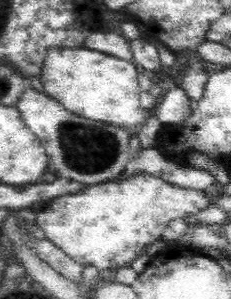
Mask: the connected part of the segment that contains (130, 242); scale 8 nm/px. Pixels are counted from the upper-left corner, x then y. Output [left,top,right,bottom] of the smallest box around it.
[35,173,211,270]

